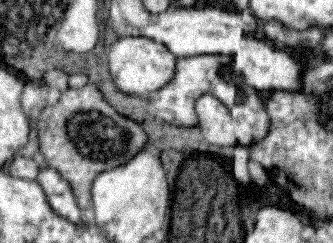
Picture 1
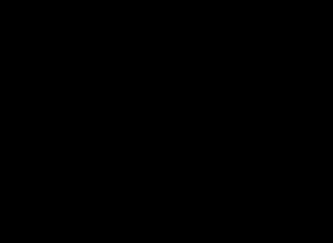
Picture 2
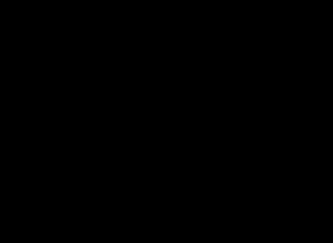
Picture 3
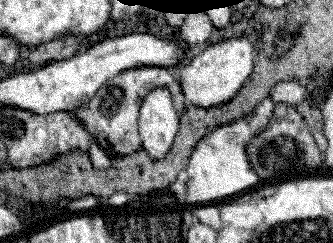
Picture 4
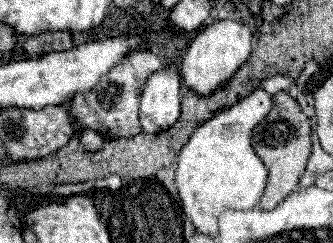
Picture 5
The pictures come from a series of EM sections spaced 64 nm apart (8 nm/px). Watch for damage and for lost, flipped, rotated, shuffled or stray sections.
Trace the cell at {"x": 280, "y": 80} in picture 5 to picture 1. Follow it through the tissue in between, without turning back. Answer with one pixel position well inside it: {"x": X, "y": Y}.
{"x": 58, "y": 79}

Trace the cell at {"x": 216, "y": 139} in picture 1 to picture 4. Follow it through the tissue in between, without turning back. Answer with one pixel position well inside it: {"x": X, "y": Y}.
{"x": 159, "y": 125}

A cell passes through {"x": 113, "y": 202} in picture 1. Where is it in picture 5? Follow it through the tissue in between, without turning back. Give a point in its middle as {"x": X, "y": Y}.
{"x": 217, "y": 171}

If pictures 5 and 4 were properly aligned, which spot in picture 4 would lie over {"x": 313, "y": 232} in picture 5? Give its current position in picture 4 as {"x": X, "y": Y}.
{"x": 310, "y": 222}

